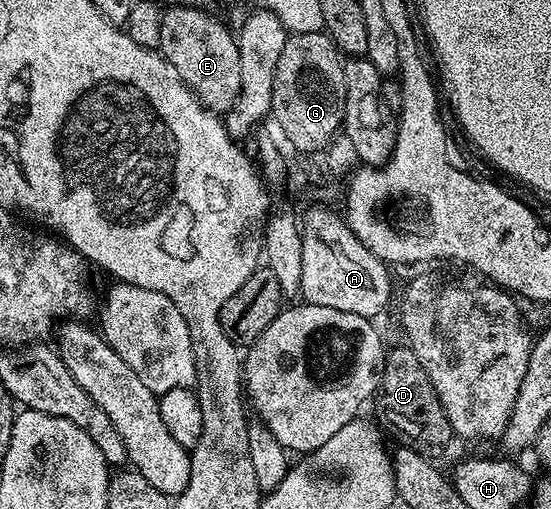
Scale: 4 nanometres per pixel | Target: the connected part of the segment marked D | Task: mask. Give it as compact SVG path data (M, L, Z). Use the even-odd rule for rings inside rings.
M406 346L392 348L383 357L383 373L379 383L377 401L383 420L395 431L398 443L404 448L428 458L435 455L453 440L451 423L429 382L429 374L417 362L417 354Z

